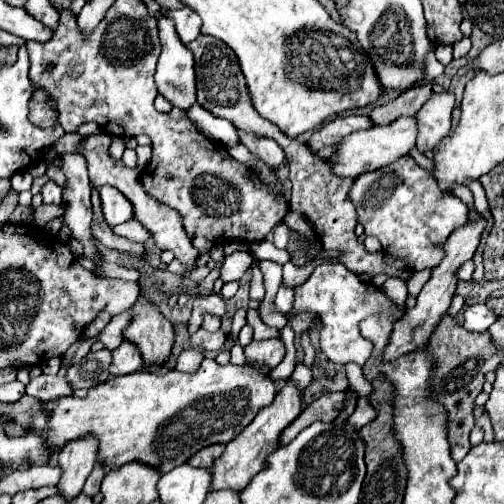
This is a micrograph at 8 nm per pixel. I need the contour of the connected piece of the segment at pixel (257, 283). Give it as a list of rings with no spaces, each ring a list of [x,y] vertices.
[[[254,262],[252,266],[252,280],[250,280],[250,298],[262,300],[264,298],[264,282],[262,282],[262,272],[258,262]]]

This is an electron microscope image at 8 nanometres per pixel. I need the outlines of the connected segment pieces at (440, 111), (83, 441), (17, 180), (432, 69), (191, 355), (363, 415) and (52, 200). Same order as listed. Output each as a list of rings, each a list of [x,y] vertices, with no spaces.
[[[441,92],[430,98],[420,114],[418,120],[418,142],[416,148],[424,154],[432,150],[448,132],[450,132],[450,114],[454,108],[454,94]]]
[[[82,436],[70,440],[58,454],[58,466],[62,468],[62,478],[58,490],[64,498],[74,498],[82,492],[82,486],[96,464],[96,446],[94,436]]]
[[[27,170],[19,171],[10,179],[11,188],[14,188],[17,192],[29,191],[33,180]]]
[[[432,48],[426,58],[424,58],[424,64],[422,64],[422,74],[426,80],[436,80],[438,76],[444,74],[445,67],[436,60],[436,50]]]
[[[184,350],[176,360],[176,370],[180,372],[194,372],[200,366],[200,360],[204,356],[198,350]]]
[[[358,398],[356,410],[354,410],[354,414],[348,418],[348,424],[360,430],[364,424],[372,422],[374,418],[376,418],[376,408],[370,404],[370,400],[366,400],[366,398]]]
[[[50,180],[50,182],[46,182],[44,184],[44,188],[42,188],[42,198],[44,198],[44,204],[62,204],[62,196],[60,196],[60,186],[54,182],[54,180]]]

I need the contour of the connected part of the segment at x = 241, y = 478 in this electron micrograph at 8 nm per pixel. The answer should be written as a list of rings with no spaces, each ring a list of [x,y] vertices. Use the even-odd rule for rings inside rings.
[[[286,378],[284,388],[276,394],[274,402],[260,408],[256,418],[232,442],[226,444],[224,456],[220,456],[220,460],[216,460],[216,464],[212,466],[212,472],[214,472],[212,488],[214,490],[222,490],[222,488],[244,490],[244,486],[248,486],[248,482],[264,468],[266,458],[280,446],[280,436],[284,428],[288,428],[288,424],[292,424],[296,416],[300,416],[302,396],[304,396],[304,390],[300,390],[292,378]]]

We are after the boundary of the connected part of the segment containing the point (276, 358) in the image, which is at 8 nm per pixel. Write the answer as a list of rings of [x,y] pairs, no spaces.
[[[268,338],[268,340],[252,340],[248,346],[244,346],[244,354],[248,362],[260,362],[270,368],[276,368],[284,360],[284,344],[280,338]]]

